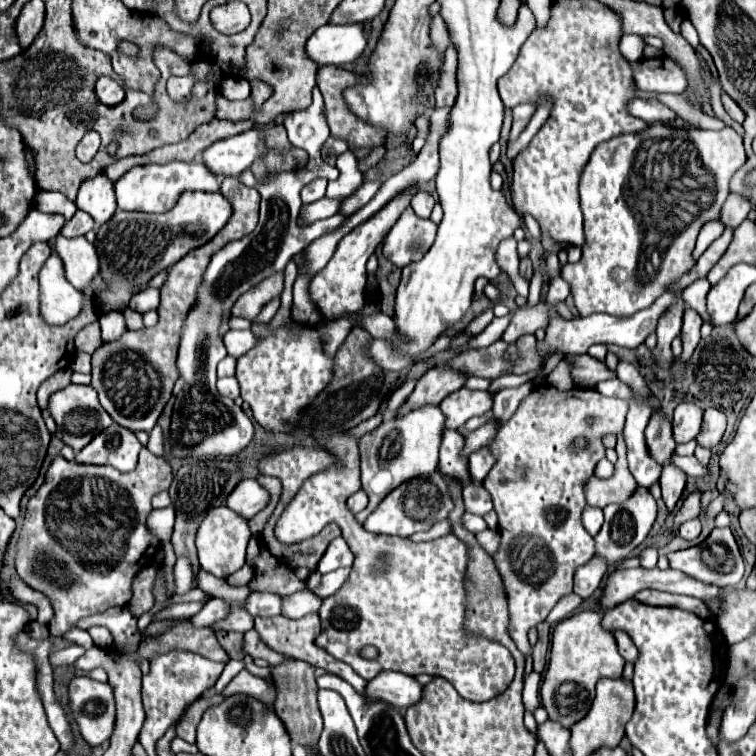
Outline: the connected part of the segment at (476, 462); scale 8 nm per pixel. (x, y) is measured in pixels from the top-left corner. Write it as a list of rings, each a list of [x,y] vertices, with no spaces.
[[[488,447],[472,453],[468,459],[470,459],[470,477],[474,479],[474,483],[482,483],[494,465],[494,459],[492,459]]]

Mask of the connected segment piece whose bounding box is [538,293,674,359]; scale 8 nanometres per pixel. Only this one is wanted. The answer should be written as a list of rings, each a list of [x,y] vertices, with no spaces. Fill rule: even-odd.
[[[664,293],[660,295],[648,309],[638,311],[636,315],[628,317],[628,319],[618,319],[612,315],[602,315],[602,313],[594,313],[590,317],[576,317],[576,319],[566,320],[561,316],[552,318],[550,324],[546,328],[546,335],[542,341],[538,341],[538,351],[544,359],[562,353],[562,355],[582,355],[588,351],[590,345],[594,343],[614,343],[620,347],[638,347],[652,331],[656,331],[658,325],[658,317],[670,307],[670,303],[674,301],[674,293]]]

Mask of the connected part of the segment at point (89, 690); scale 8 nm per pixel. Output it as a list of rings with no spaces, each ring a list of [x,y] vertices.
[[[72,679],[68,683],[68,701],[80,735],[90,745],[102,745],[110,739],[116,719],[114,691],[108,683],[94,679]]]

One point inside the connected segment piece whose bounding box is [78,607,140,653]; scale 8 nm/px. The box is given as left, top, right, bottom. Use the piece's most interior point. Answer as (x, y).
(122, 624)

